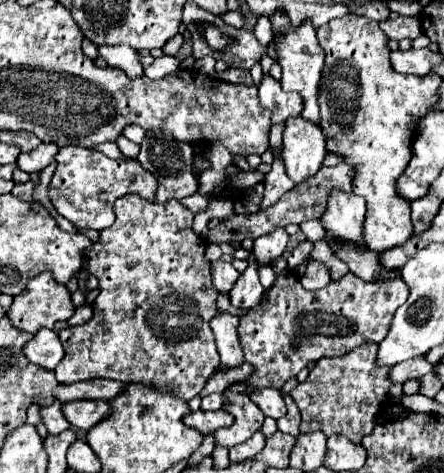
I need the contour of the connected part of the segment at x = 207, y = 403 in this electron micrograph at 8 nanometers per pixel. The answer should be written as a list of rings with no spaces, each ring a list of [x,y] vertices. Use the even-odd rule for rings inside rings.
[[[212,393],[202,399],[202,411],[216,411],[222,407],[222,393]]]

